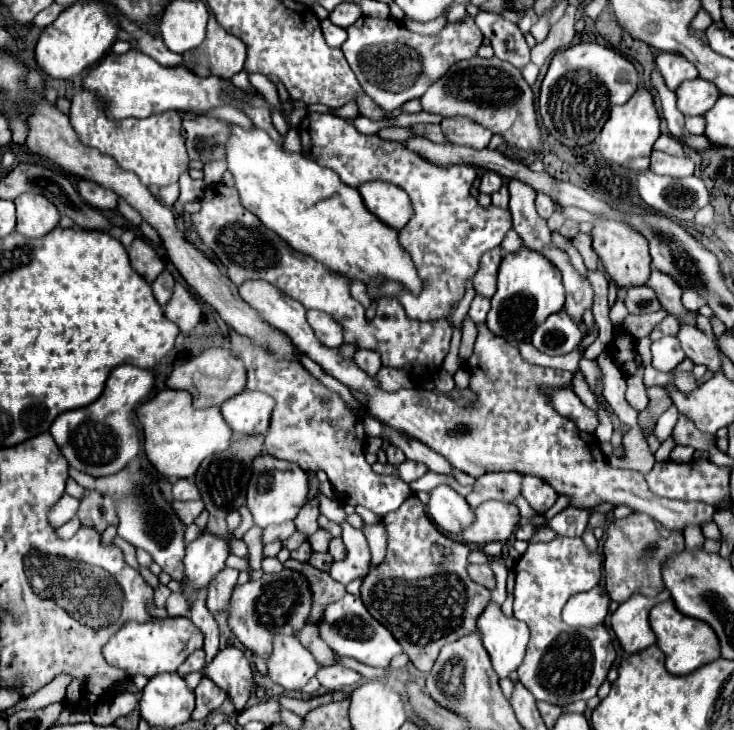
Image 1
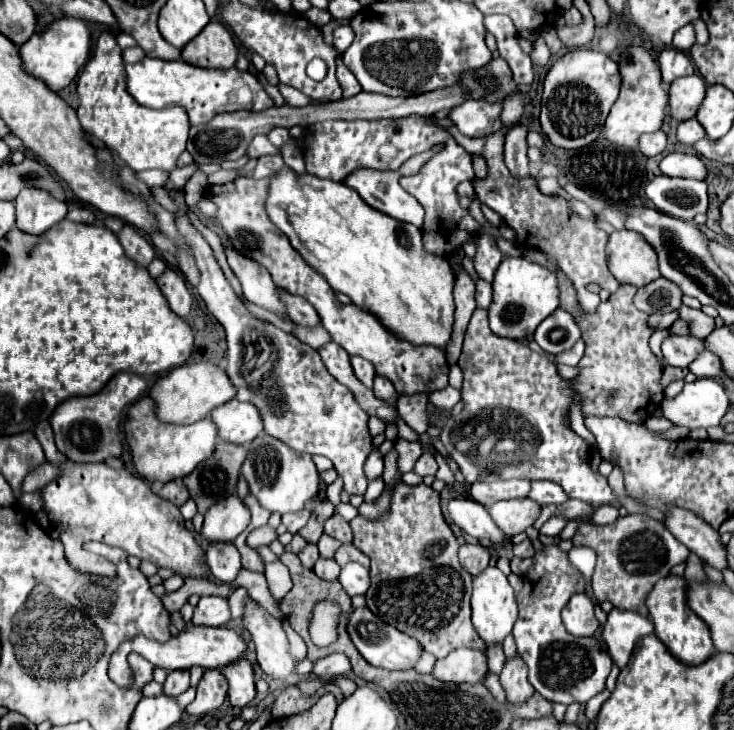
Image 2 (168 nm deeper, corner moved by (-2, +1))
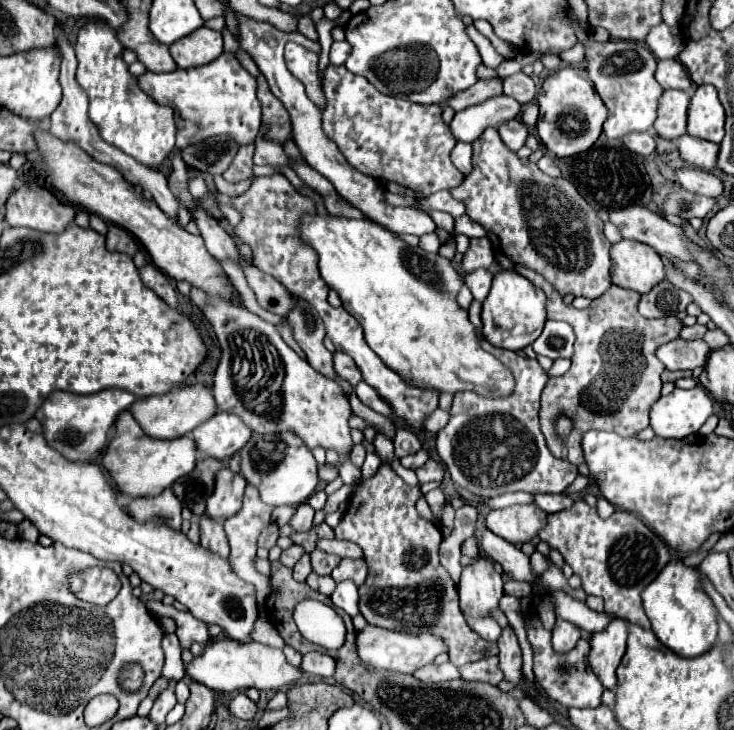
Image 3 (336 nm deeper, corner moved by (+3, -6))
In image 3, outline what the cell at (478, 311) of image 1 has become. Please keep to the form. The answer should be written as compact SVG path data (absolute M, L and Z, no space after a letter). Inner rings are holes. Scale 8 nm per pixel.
M477 269L473 273L467 273L465 283L467 283L467 287L471 289L471 293L473 293L473 297L477 301L485 301L487 293L489 293L489 287L491 287L491 279L493 279L493 273L491 271Z

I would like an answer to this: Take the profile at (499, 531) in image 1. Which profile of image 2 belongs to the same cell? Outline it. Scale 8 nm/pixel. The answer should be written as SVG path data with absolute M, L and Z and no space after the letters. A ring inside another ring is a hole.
M514 498L496 502L488 508L488 512L500 530L504 530L508 536L514 536L536 522L536 518L540 516L540 504L530 498Z

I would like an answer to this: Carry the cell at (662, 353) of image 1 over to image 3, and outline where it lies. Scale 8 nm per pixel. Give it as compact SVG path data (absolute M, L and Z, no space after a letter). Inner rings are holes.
M675 339L657 349L657 359L669 371L685 371L685 369L695 369L703 365L709 351L711 349L701 339L699 341Z

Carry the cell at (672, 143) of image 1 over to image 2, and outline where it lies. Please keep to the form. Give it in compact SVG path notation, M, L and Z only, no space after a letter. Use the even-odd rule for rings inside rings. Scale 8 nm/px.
M662 130L652 132L652 134L642 134L638 144L640 144L640 152L644 156L656 156L666 148L666 136Z

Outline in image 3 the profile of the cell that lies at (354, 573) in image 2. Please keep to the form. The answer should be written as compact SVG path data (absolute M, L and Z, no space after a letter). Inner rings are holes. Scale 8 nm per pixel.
M349 579L337 583L337 589L333 591L331 601L335 607L339 607L345 613L349 613L351 617L355 617L359 613L359 609L357 609L357 585Z

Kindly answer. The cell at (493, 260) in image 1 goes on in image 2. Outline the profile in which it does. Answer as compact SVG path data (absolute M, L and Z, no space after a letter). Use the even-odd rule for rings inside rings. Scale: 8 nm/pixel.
M480 234L478 236L478 244L476 244L476 256L474 256L476 274L482 280L492 282L494 272L496 272L496 268L498 268L500 262L502 262L502 252L496 246L494 238L488 236L488 234Z

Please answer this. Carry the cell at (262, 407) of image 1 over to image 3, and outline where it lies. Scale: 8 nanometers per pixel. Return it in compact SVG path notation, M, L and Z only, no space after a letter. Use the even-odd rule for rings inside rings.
M215 413L209 421L201 423L193 433L197 449L215 459L233 457L253 435L241 417L233 413Z

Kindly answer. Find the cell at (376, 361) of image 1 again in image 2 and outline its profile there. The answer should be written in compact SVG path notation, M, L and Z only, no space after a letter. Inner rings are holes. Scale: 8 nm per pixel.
M350 356L350 364L352 364L352 368L354 368L356 378L358 378L366 388L372 388L372 380L374 380L374 376L376 376L374 366L372 366L368 360L360 358L360 356Z

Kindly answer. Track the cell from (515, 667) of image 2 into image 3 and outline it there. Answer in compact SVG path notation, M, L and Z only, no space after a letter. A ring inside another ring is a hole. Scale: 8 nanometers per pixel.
M511 627L503 629L497 645L499 645L499 669L505 675L503 679L513 687L519 687L523 679L523 659L521 659L521 647Z

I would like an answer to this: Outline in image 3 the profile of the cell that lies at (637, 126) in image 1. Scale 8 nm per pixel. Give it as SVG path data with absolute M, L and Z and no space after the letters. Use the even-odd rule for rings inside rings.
M587 39L585 45L589 77L593 79L597 93L609 109L609 117L603 123L603 133L609 139L621 139L633 131L649 131L657 119L659 97L663 93L663 87L655 81L655 55L643 43L633 41L593 43Z

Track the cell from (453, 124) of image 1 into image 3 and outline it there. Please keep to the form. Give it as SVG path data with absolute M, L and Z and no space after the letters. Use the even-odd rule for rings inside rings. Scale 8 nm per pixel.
M499 95L485 103L457 111L449 127L457 141L473 143L477 135L485 131L485 127L499 127L501 123L515 119L519 113L521 113L521 103L517 103L513 97Z

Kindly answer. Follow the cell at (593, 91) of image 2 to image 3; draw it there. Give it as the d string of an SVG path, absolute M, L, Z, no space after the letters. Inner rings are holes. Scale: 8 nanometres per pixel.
M565 67L551 73L541 85L537 103L539 103L539 121L537 121L539 137L543 145L557 157L571 157L587 151L601 135L601 125L609 117L609 111L605 103L601 103L601 97L597 95L585 67Z

